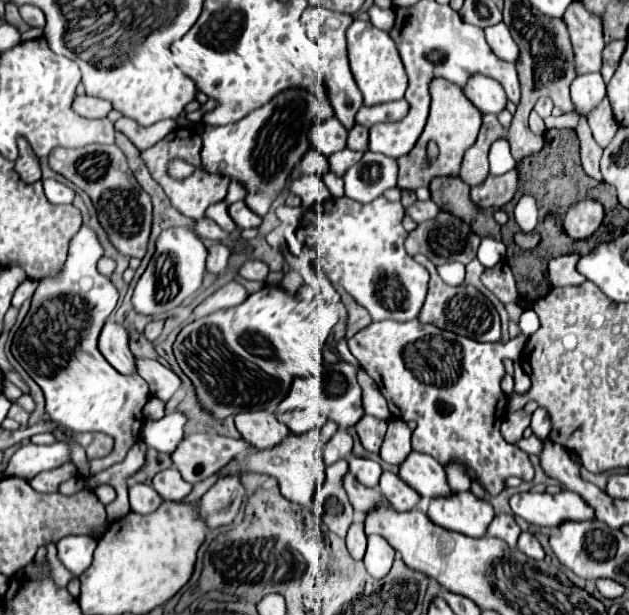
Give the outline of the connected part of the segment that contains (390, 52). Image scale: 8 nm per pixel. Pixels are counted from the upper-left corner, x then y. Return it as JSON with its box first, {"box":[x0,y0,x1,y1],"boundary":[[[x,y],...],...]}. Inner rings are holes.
{"box":[346,19,408,105],"boundary":[[[354,19],[354,23],[346,31],[346,37],[348,37],[350,69],[364,95],[364,105],[402,99],[408,89],[408,77],[392,37],[386,31],[374,27],[370,21],[360,21],[360,19]]]}

